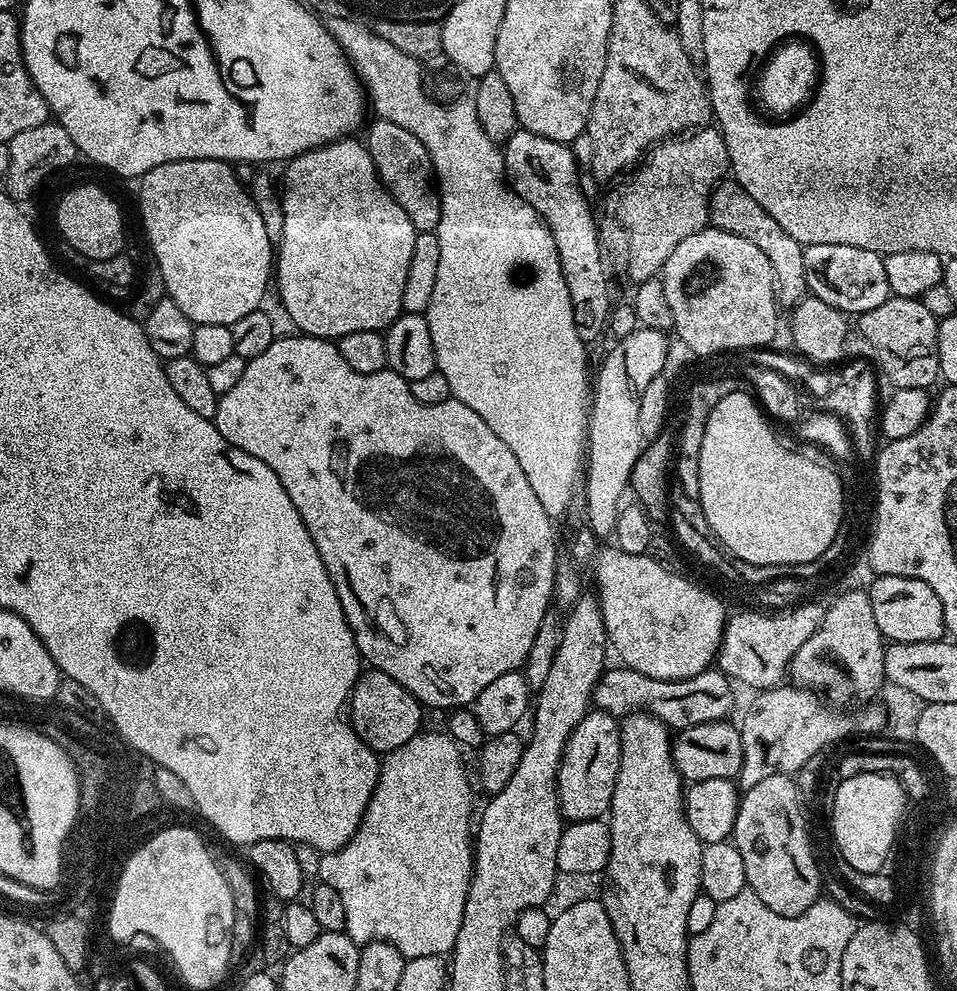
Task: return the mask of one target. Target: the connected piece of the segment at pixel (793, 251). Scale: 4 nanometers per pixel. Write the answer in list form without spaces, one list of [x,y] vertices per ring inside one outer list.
[[[725,178],[712,189],[712,196],[708,199],[708,219],[711,227],[748,239],[754,246],[758,246],[758,250],[762,250],[762,254],[766,254],[766,258],[770,258],[783,303],[785,300],[788,306],[794,306],[809,295],[805,245],[790,238],[790,234],[786,234],[786,230],[782,230],[782,226],[778,226],[778,222],[774,222],[774,218],[770,218],[770,214],[766,214],[766,210],[762,210],[762,206],[758,206],[758,202],[754,202],[754,198],[750,198],[750,194],[746,194],[746,190],[742,190],[742,186],[735,180]]]

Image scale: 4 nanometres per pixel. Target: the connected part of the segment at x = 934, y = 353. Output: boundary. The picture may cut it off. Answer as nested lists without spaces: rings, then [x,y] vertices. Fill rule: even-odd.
[[[891,295],[886,302],[882,302],[882,306],[859,313],[858,320],[860,320],[860,336],[868,343],[868,348],[872,351],[871,359],[874,361],[875,367],[882,373],[883,379],[885,376],[892,383],[893,389],[922,388],[928,390],[931,389],[932,383],[937,383],[940,375],[938,322],[934,318],[934,314],[930,314],[930,310],[926,310],[926,306],[922,306],[919,298],[902,298]]]

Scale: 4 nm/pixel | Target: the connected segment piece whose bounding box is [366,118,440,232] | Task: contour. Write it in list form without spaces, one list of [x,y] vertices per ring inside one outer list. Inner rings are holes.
[[[379,118],[373,121],[372,125],[367,125],[366,147],[384,189],[392,195],[394,202],[398,202],[398,206],[402,206],[402,210],[406,210],[406,218],[414,222],[417,232],[435,232],[440,221],[440,194],[434,183],[426,146],[422,146],[422,142],[418,142],[418,138],[403,126]]]

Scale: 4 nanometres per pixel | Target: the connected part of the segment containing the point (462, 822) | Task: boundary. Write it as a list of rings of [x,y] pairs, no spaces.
[[[421,730],[406,742],[406,746],[398,746],[398,750],[387,753],[380,766],[376,789],[354,838],[337,852],[325,852],[319,857],[319,883],[338,890],[346,909],[344,931],[354,943],[363,946],[371,940],[384,940],[409,960],[451,953],[458,938],[458,926],[462,926],[474,867],[472,788],[468,785],[468,772],[460,755],[460,745],[444,730]]]

